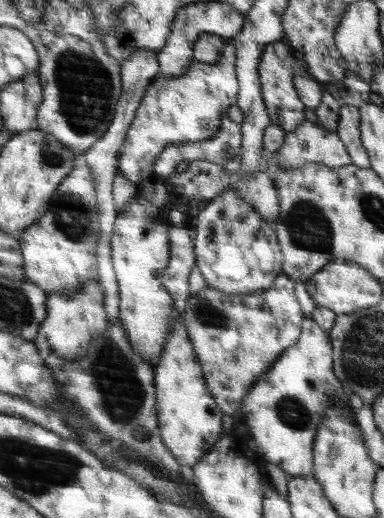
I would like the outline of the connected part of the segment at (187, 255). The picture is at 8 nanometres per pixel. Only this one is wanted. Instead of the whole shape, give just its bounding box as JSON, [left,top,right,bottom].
[162,224,195,310]

